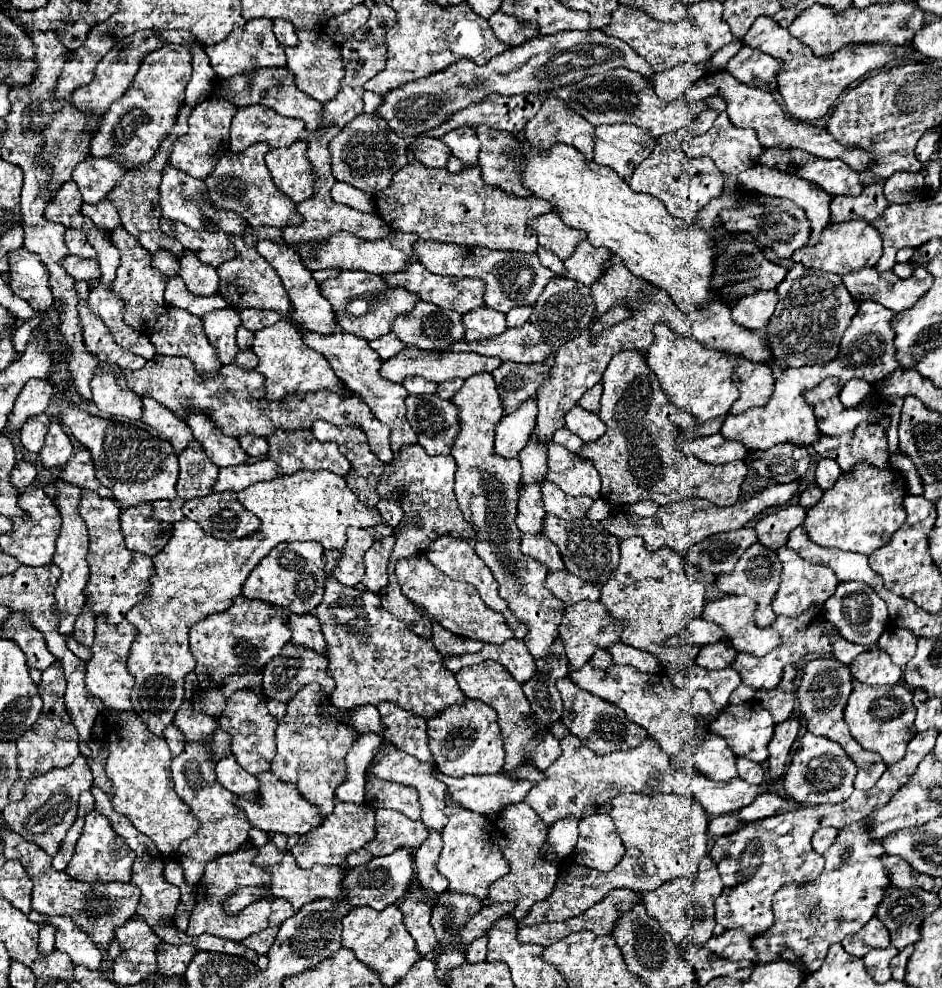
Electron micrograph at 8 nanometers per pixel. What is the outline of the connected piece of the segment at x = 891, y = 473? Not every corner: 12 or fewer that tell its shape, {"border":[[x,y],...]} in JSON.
{"border":[[857,461],[807,511],[821,547],[871,555],[903,525],[897,469]]}

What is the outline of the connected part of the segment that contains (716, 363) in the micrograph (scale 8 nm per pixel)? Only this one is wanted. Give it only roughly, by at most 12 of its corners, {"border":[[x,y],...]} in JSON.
{"border":[[653,327],[647,365],[699,423],[727,415],[737,361]]}

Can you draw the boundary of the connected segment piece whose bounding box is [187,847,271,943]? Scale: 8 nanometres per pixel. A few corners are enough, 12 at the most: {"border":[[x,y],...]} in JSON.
{"border":[[257,849],[207,863],[187,935],[243,941],[269,927],[271,901],[235,917],[225,897],[269,883],[253,865]]}

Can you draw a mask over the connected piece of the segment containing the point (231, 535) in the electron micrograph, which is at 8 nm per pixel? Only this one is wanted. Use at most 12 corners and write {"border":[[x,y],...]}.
{"border":[[233,491],[193,497],[183,513],[217,539],[255,533]]}

